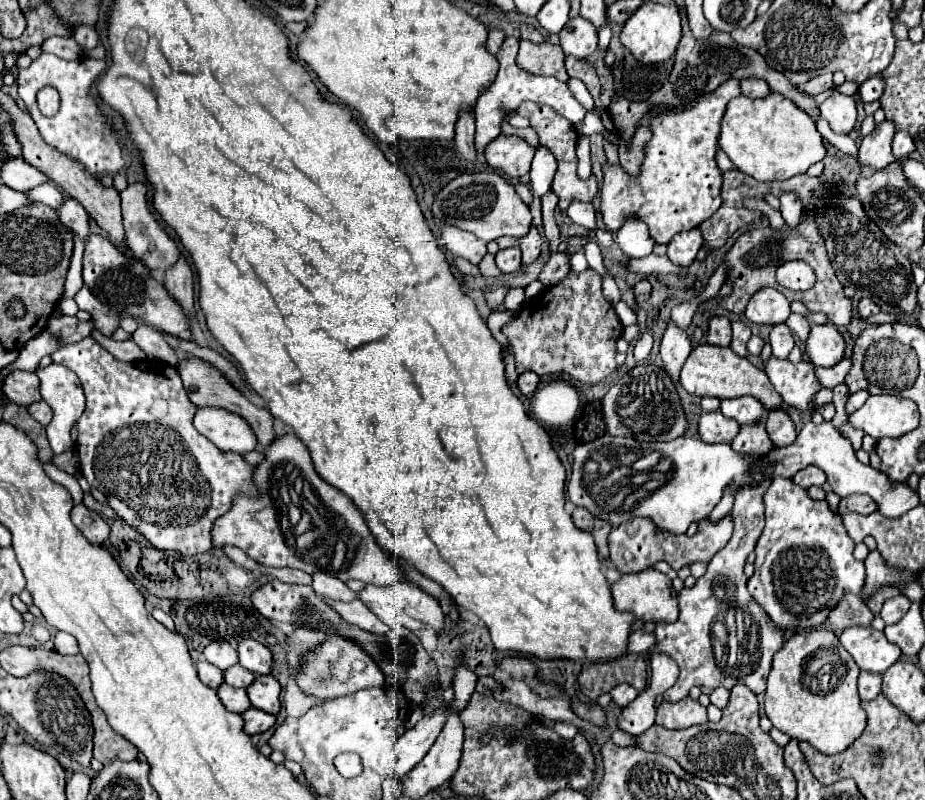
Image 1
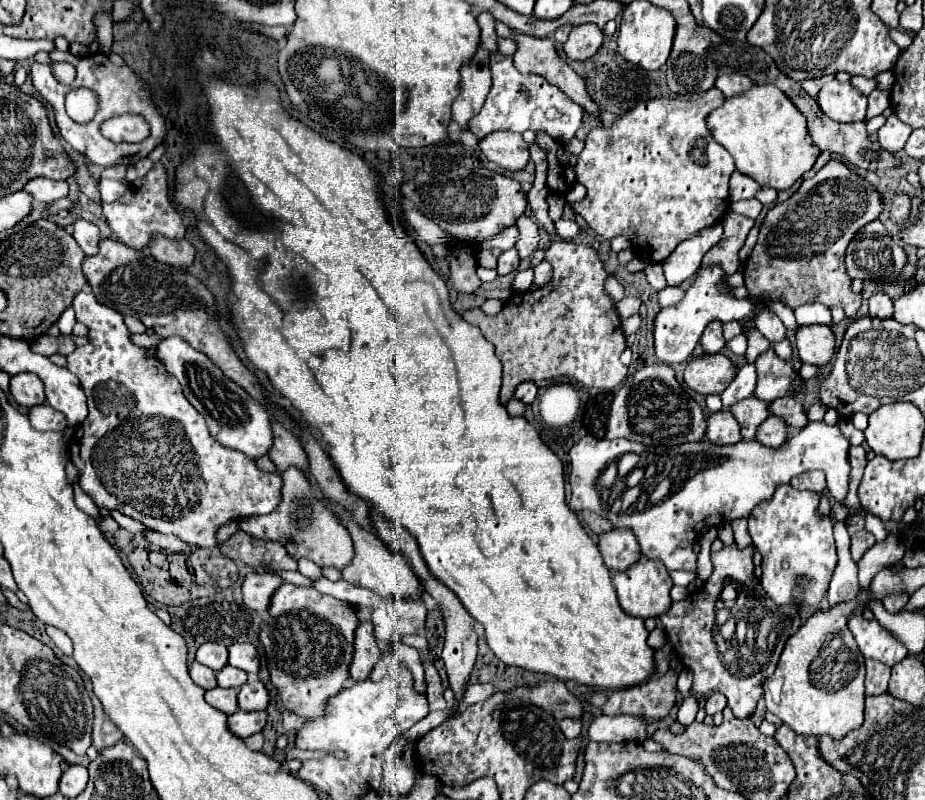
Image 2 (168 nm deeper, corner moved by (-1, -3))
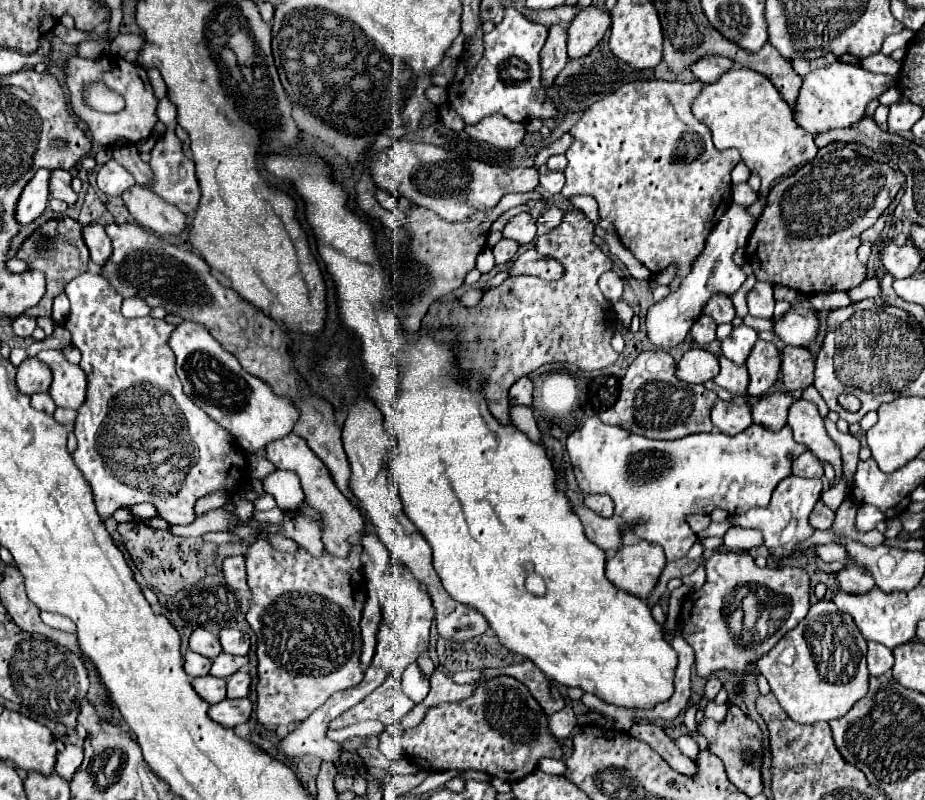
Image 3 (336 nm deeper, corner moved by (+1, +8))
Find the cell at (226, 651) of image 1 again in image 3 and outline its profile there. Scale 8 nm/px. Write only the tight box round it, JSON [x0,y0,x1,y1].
[188,629,222,659]

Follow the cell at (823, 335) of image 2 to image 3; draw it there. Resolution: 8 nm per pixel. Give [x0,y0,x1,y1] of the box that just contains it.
[772,303,818,347]

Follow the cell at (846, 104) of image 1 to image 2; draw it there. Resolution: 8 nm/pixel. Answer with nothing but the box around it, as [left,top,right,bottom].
[816,80,866,122]

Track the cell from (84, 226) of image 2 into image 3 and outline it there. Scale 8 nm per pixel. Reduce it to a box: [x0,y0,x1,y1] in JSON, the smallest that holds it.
[84,225,112,267]

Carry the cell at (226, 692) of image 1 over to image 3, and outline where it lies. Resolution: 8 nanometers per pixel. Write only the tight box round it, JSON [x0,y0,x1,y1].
[190,675,226,705]

